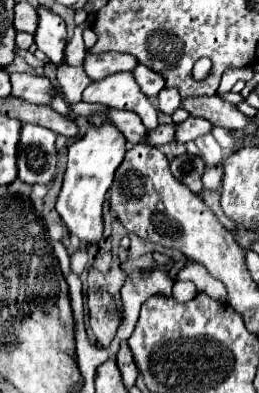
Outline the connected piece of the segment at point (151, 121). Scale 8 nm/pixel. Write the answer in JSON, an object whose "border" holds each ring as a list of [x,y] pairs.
{"border":[[[117,73],[101,83],[91,83],[83,91],[85,103],[101,103],[115,109],[135,111],[147,129],[158,127],[157,109],[143,95],[133,73]]]}

